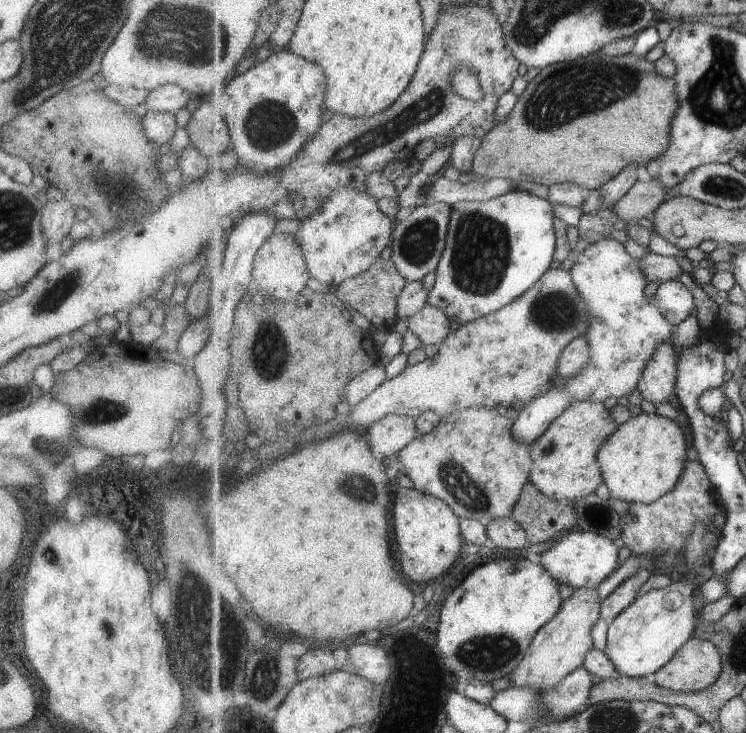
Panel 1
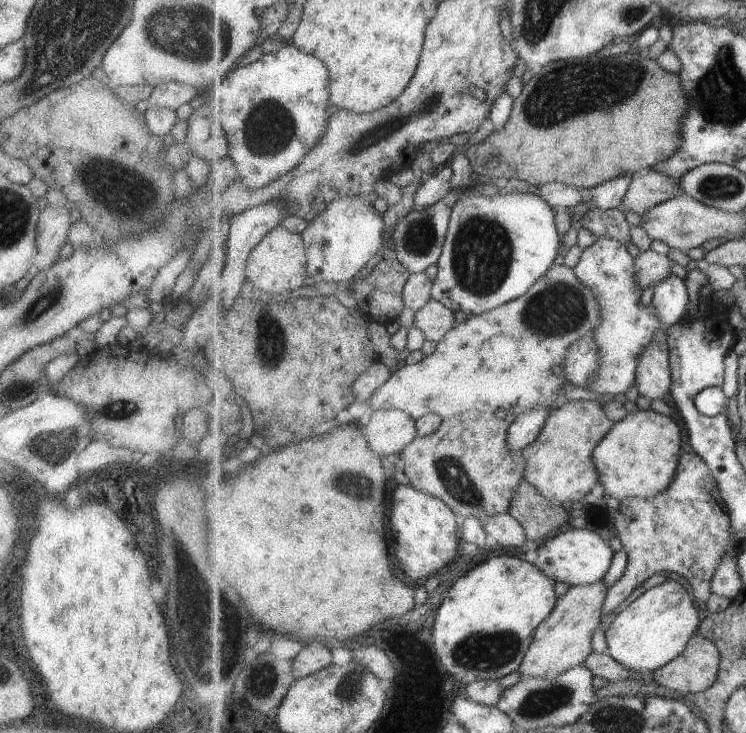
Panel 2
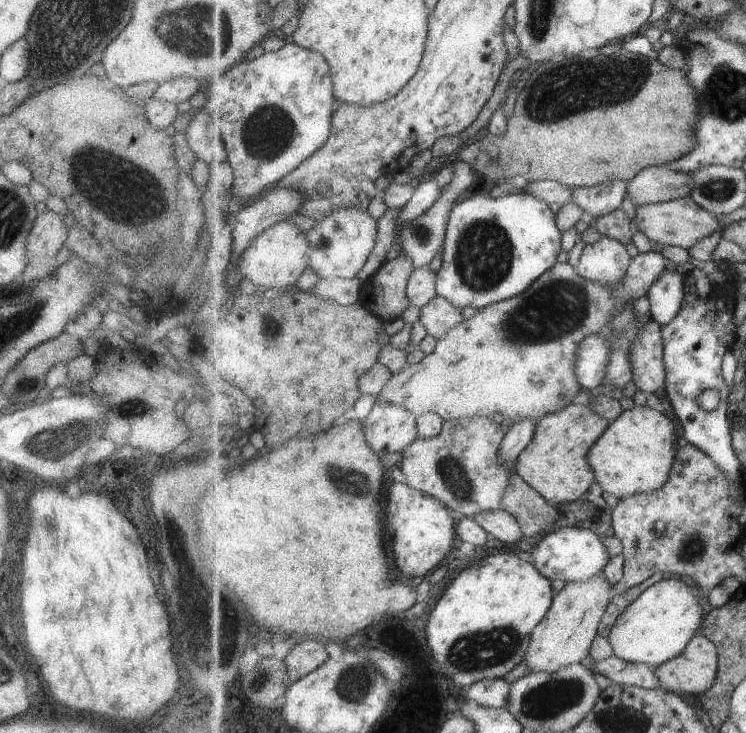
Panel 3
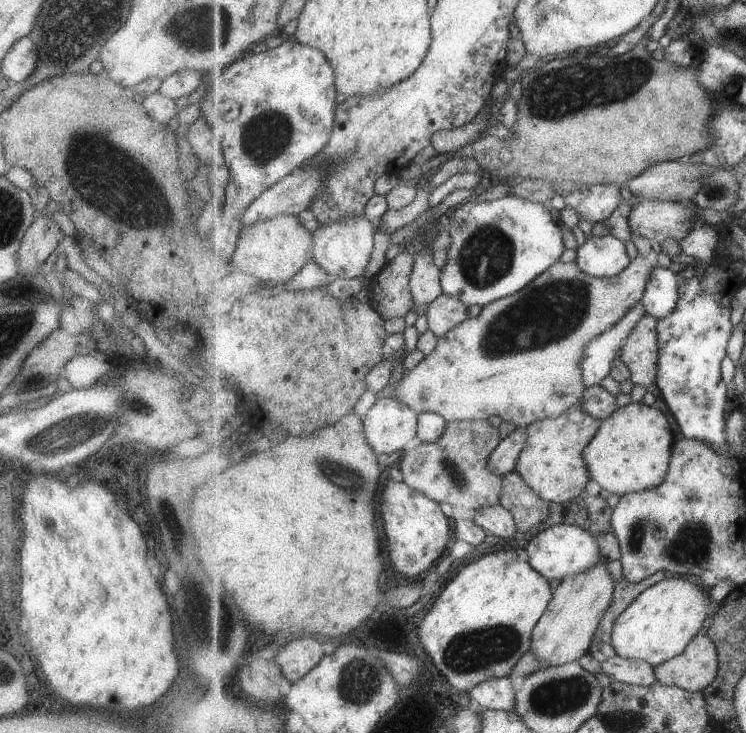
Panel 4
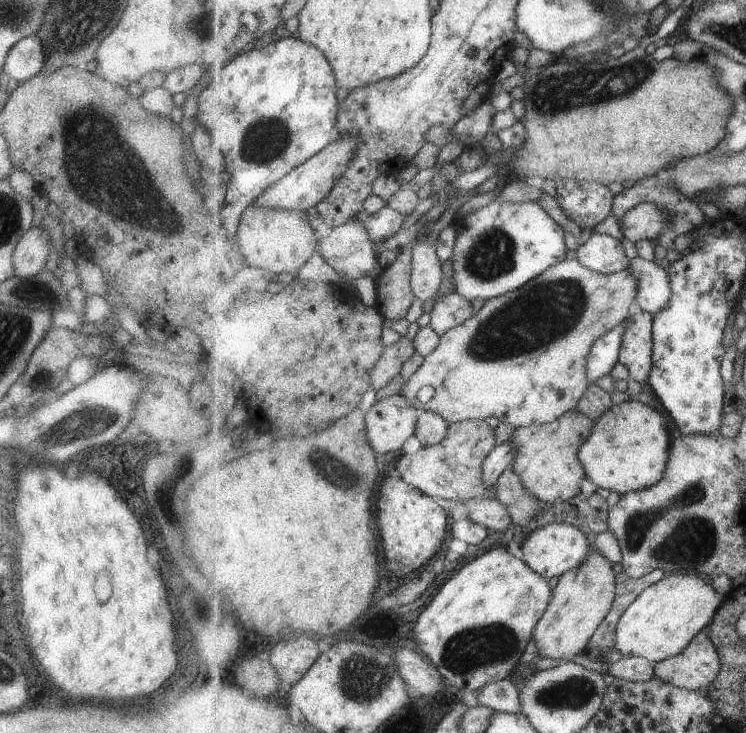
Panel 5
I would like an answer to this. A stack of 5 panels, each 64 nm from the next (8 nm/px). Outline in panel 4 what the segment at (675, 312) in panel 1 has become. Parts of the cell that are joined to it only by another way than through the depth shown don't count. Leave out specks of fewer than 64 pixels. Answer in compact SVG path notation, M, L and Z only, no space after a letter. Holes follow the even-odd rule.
M657 266L651 274L651 280L645 288L641 302L645 310L656 319L665 318L677 308L679 302L679 278L669 267Z

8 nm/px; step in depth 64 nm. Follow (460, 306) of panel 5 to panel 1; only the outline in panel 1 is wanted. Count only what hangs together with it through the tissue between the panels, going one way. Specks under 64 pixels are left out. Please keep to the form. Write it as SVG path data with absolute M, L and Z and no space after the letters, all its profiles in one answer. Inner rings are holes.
M427 304L408 320L408 328L419 338L422 346L440 346L451 332L451 320L443 310Z

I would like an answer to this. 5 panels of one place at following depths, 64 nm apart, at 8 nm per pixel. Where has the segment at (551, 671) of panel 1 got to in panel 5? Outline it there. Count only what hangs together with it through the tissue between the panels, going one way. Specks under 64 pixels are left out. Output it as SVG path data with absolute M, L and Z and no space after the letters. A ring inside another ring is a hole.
M594 546L581 566L560 576L553 589L554 596L550 605L534 630L533 639L541 656L565 660L585 650L614 605L617 594L616 575L610 559L605 558Z

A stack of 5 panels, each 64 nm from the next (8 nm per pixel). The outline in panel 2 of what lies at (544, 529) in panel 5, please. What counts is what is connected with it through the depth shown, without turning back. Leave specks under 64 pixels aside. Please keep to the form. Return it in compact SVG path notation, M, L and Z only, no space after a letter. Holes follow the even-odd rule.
M570 527L547 539L545 544L534 553L534 561L547 576L554 578L557 582L566 582L569 586L577 586L593 584L597 580L603 580L605 574L609 572L611 564L613 564L613 556L615 556L615 550L611 548L610 541L601 538L594 530Z

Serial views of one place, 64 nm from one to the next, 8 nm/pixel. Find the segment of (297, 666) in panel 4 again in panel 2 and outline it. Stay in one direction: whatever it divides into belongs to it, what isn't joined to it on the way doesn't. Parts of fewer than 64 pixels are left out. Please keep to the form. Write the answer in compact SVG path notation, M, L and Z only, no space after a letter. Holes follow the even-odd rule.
M322 640L307 642L293 658L293 674L296 680L325 670L333 664L333 654L330 647Z

